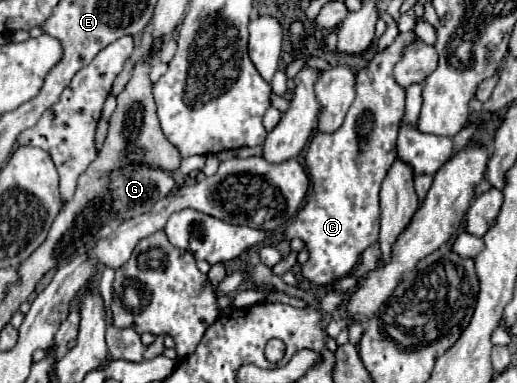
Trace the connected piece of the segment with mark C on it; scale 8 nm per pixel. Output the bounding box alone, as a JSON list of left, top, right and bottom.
[286,31,416,285]

